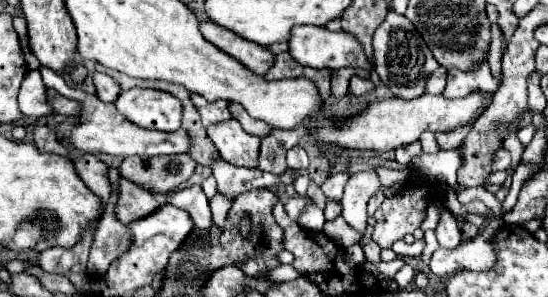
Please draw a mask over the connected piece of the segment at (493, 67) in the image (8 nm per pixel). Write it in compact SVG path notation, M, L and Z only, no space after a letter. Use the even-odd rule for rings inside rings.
M492 24L490 28L491 43L488 53L488 62L492 75L500 80L503 77L502 74L502 32L497 24Z

